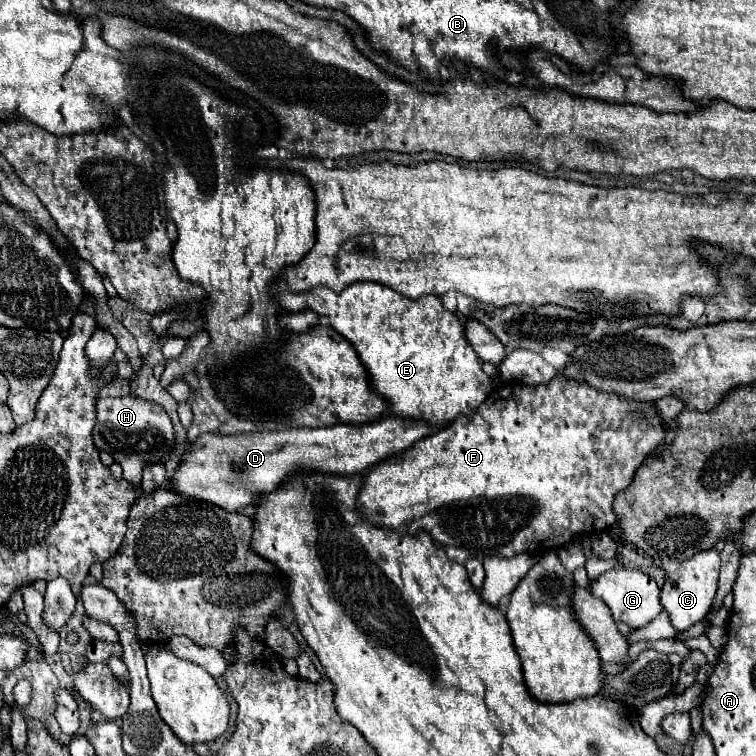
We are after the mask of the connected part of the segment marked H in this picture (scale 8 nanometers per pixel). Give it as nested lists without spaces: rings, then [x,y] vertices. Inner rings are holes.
[[[116,396],[116,398],[100,398],[96,402],[98,422],[94,426],[92,438],[100,452],[108,452],[114,462],[118,462],[124,470],[124,480],[132,484],[140,484],[142,470],[148,464],[166,462],[172,452],[176,452],[176,436],[174,426],[166,410],[150,400],[140,396]]]

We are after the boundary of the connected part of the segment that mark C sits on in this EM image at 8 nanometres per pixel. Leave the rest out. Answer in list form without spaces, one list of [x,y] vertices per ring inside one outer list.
[[[704,550],[698,552],[696,556],[692,556],[690,560],[682,562],[680,568],[672,574],[668,574],[664,586],[662,586],[662,594],[660,594],[660,602],[670,618],[670,624],[674,626],[674,630],[684,632],[690,626],[702,622],[706,618],[706,614],[712,608],[712,598],[716,596],[716,586],[718,586],[718,568],[720,568],[720,556],[718,550]]]

